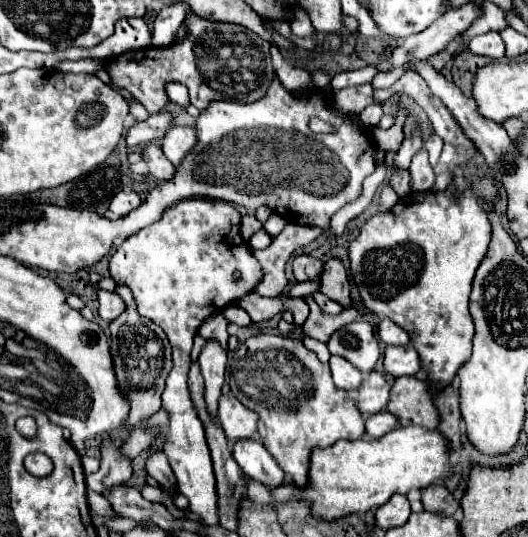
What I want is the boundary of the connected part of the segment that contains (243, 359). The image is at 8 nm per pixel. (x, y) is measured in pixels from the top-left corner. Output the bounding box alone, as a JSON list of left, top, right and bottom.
[218,334,366,488]

